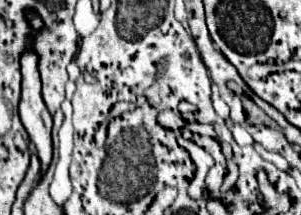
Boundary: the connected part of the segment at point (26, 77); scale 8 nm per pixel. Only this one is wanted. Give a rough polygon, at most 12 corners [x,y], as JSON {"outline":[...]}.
{"outline":[[25,50],[19,116],[41,160],[51,162],[51,114],[41,98],[39,56]]}

